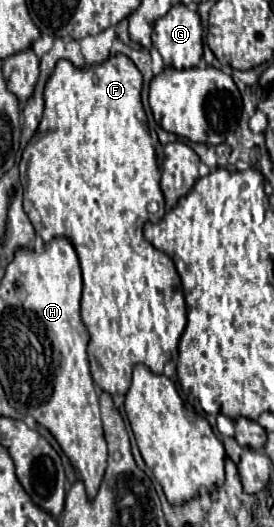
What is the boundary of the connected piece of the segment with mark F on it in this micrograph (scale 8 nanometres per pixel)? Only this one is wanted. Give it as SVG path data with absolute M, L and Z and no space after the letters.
M115 55L109 57L105 63L101 65L93 65L85 71L75 69L69 61L59 61L53 75L49 77L47 85L45 85L45 113L43 119L39 123L37 133L33 135L33 139L29 141L29 145L23 151L23 159L21 159L21 183L25 189L25 201L23 207L35 227L35 233L47 243L53 241L57 237L67 237L79 257L81 269L83 269L83 299L81 299L81 317L83 323L87 325L89 333L91 333L91 341L87 347L89 353L89 363L91 363L91 375L95 385L101 387L101 391L113 395L125 395L131 387L131 373L133 367L137 363L145 363L155 375L163 373L163 367L167 361L175 359L177 355L177 347L179 347L179 339L185 331L185 323L187 323L187 307L185 307L185 299L183 299L183 287L181 287L181 279L177 275L177 269L173 265L173 261L162 251L151 245L145 237L143 237L143 225L149 221L149 211L147 205L149 201L159 201L163 203L163 193L161 193L161 159L157 155L157 145L159 141L155 141L155 137L151 135L151 129L147 125L147 115L143 111L143 103L141 103L141 73L137 71L137 67L133 65L131 59L127 59L125 55Z

